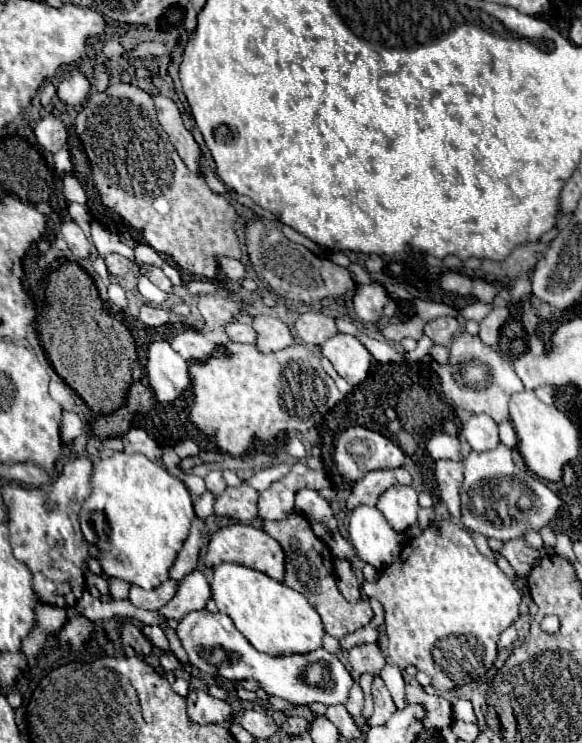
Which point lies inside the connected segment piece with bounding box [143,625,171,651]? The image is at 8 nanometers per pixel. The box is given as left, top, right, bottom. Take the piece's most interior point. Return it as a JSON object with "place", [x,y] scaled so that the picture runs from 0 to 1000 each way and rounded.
{"place":[266,853]}

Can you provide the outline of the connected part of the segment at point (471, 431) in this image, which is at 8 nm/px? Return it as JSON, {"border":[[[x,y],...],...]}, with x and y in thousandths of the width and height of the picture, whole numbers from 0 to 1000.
{"border":[[[809,559],[792,577],[792,591],[799,591],[816,607],[844,607],[857,599],[854,569],[840,559]]]}

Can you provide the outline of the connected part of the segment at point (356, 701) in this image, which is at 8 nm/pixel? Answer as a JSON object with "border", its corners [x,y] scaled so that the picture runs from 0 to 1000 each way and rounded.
{"border":[[[610,917],[610,919],[607,919],[607,927],[603,927],[603,938],[600,938],[600,943],[596,943],[596,957],[607,962],[607,968],[617,968],[617,965],[620,965],[624,943],[627,943],[624,927],[620,927],[617,917]]]}

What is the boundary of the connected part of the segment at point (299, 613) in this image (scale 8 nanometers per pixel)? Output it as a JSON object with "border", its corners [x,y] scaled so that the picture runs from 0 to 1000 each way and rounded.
{"border":[[[380,758],[366,763],[363,798],[373,820],[390,825],[407,847],[421,855],[421,860],[448,879],[503,882],[552,871],[552,857],[558,849],[545,822],[517,798],[497,793],[493,787],[466,779],[448,769],[407,758]]]}

